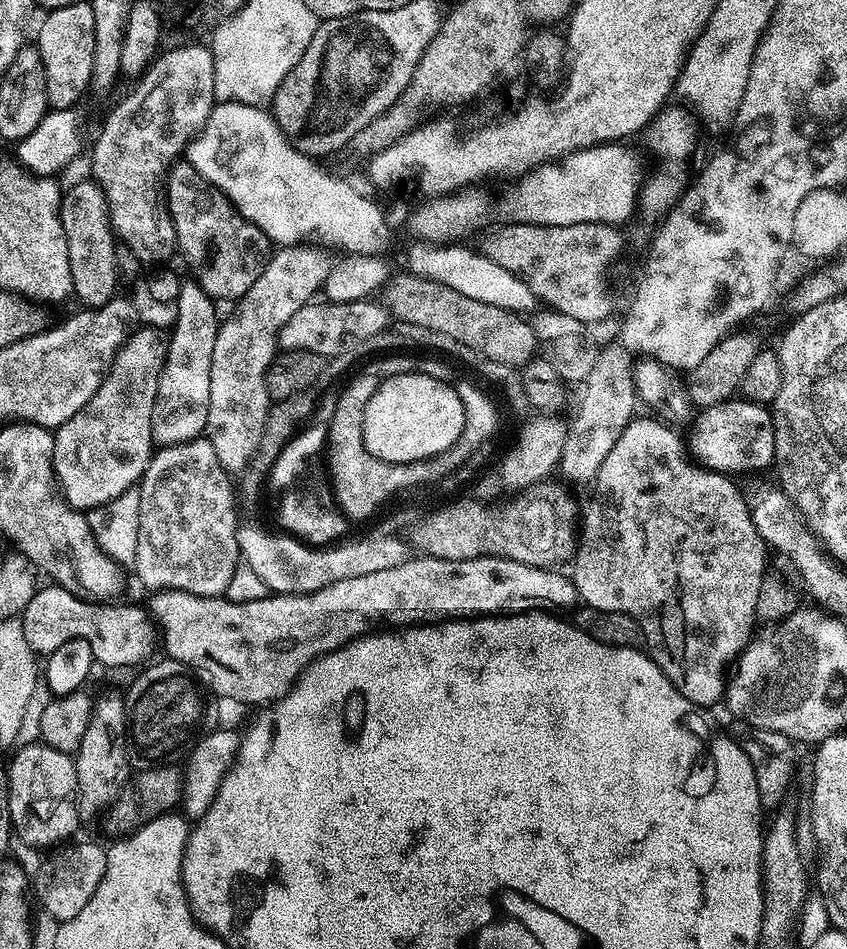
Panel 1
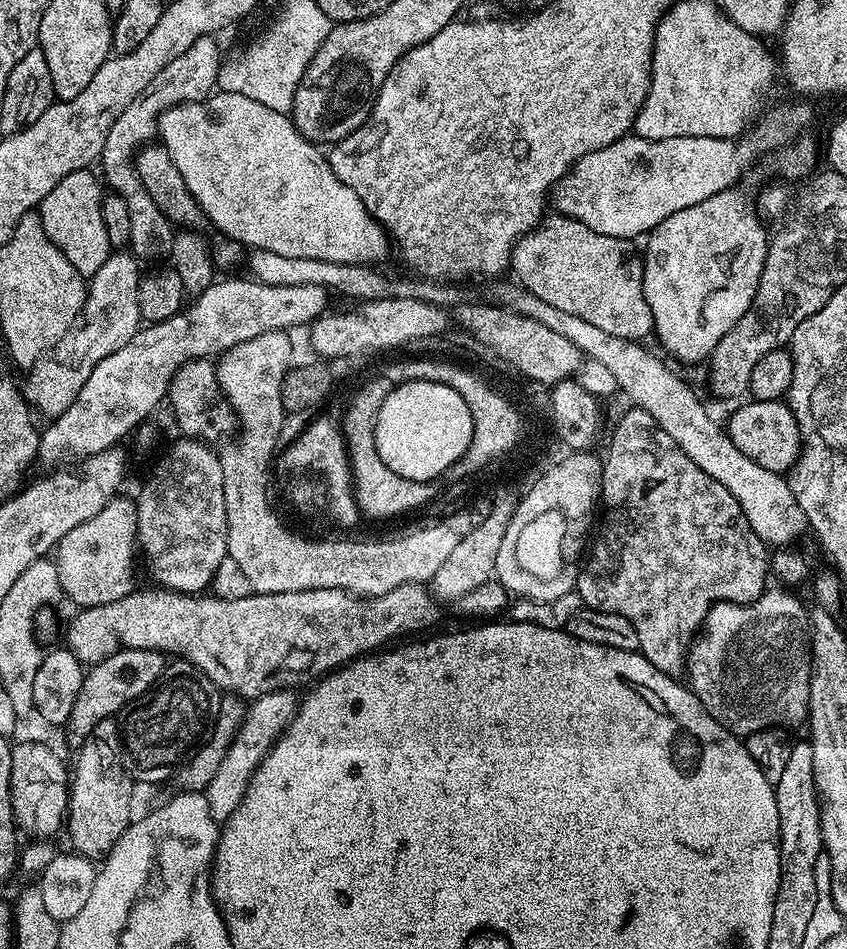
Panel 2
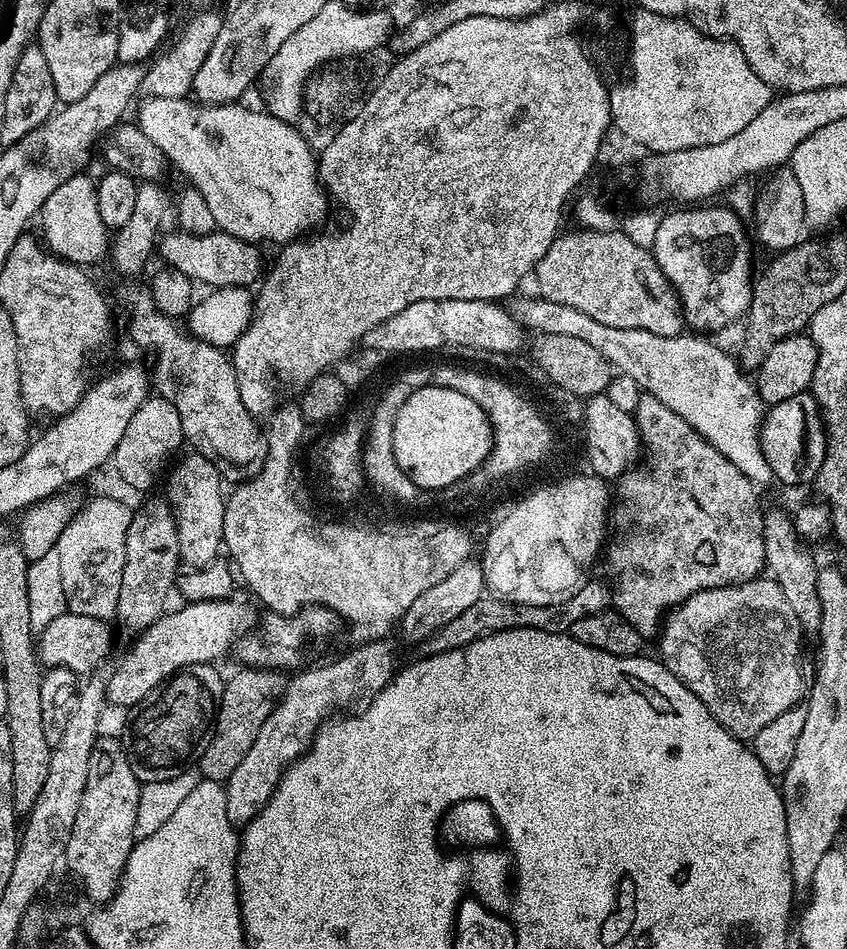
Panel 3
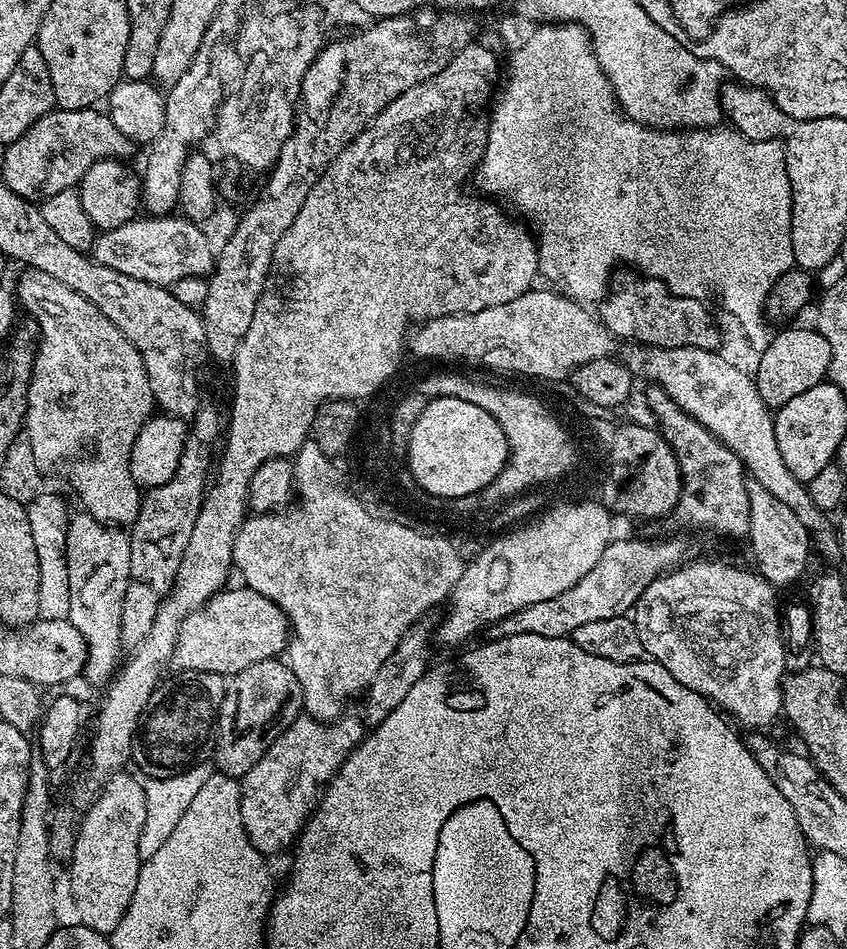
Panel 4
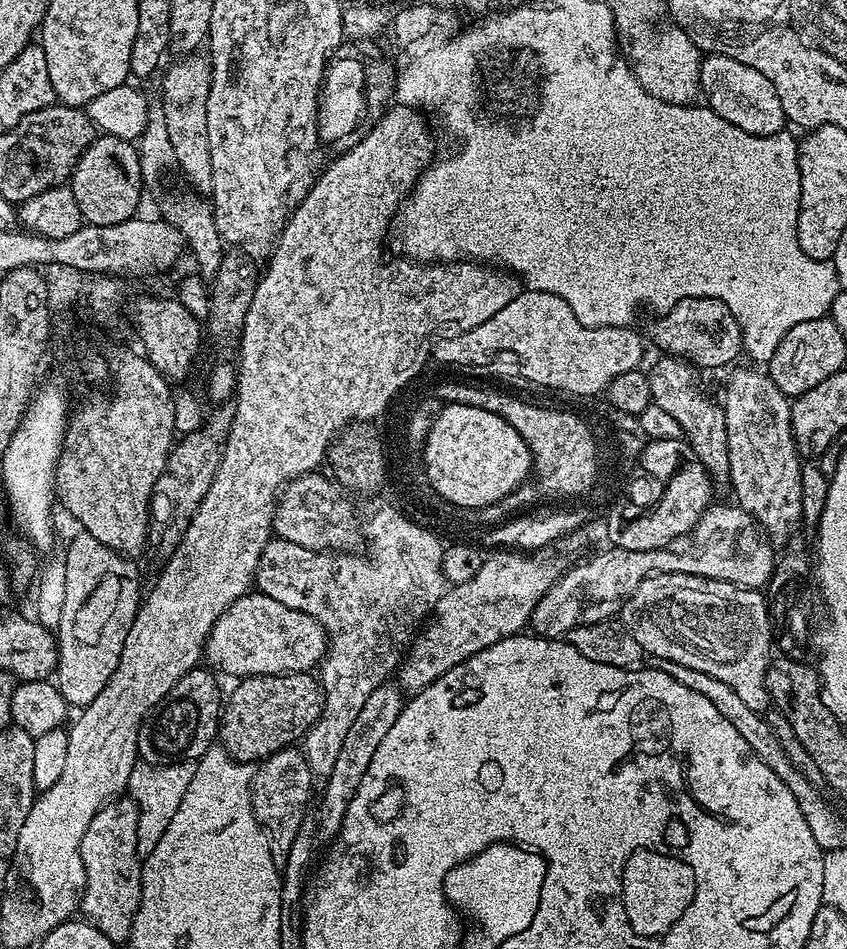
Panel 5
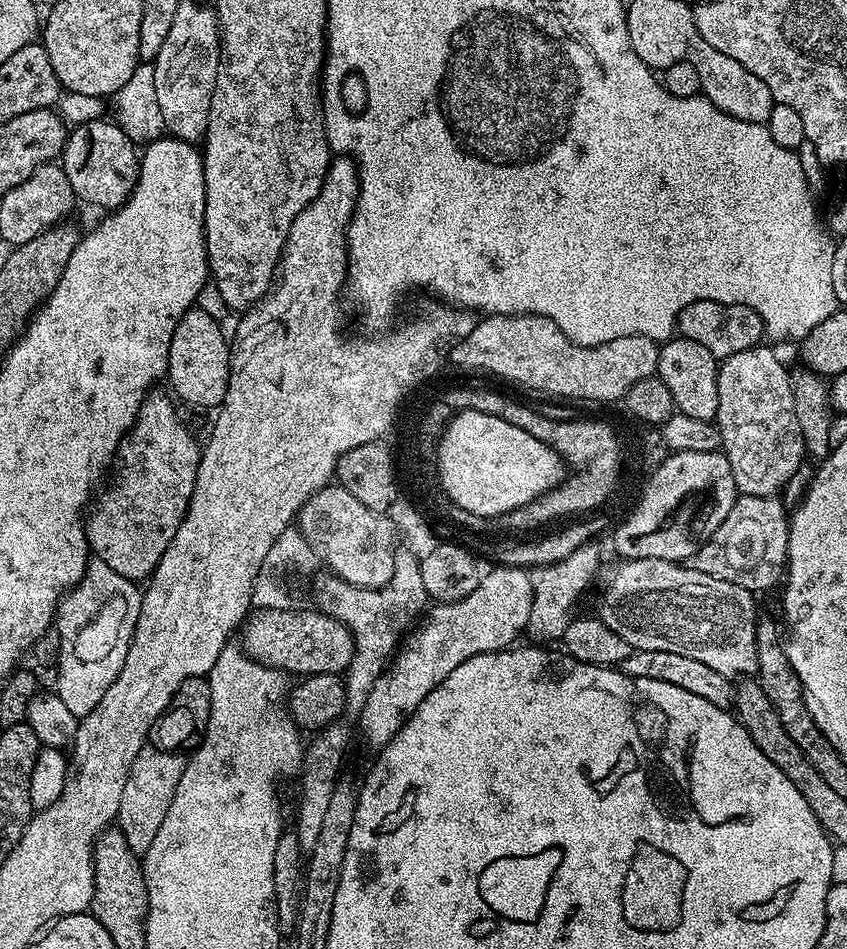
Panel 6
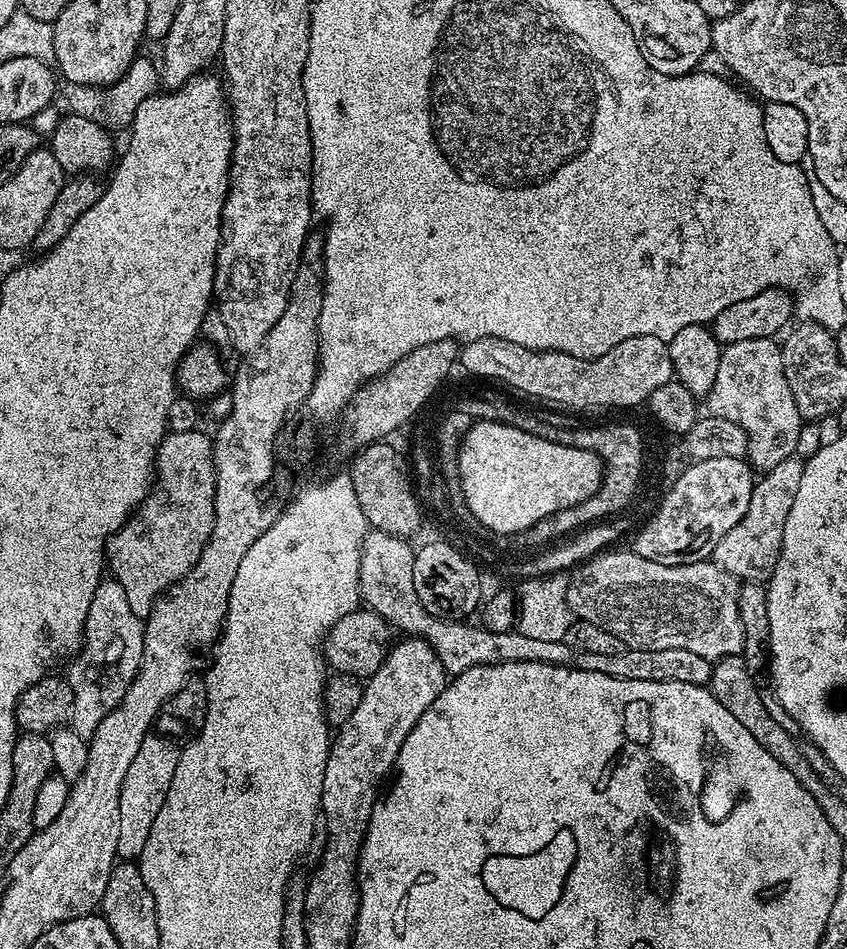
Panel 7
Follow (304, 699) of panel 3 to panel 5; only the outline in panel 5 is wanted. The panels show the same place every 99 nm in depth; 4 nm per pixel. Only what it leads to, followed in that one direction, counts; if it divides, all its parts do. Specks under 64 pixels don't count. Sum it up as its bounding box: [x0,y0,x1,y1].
[252,746,314,869]

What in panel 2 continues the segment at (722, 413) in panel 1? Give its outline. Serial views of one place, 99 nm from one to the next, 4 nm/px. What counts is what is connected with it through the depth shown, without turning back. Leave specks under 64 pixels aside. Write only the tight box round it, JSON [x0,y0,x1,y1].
[726,400,802,474]

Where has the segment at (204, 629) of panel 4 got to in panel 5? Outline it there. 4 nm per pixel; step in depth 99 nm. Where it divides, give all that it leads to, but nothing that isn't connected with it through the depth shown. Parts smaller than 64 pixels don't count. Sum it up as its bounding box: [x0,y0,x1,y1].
[204,590,328,678]

